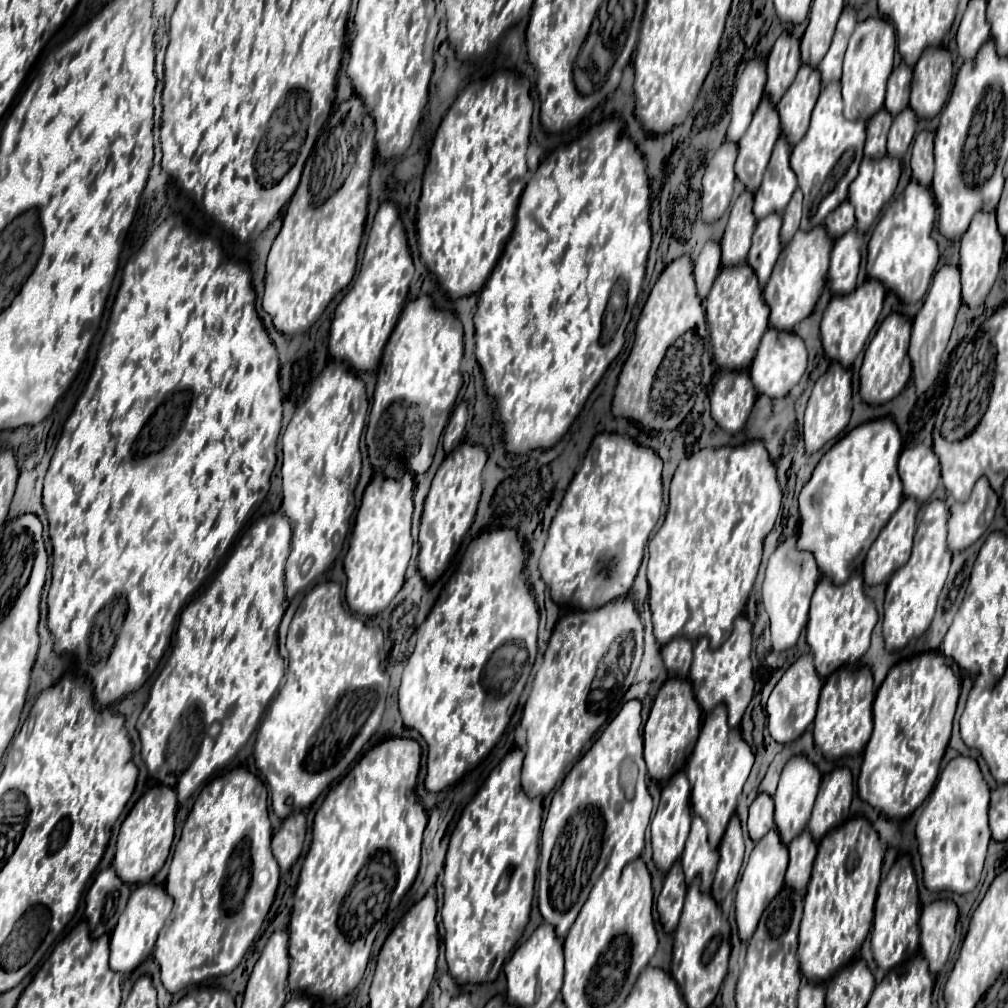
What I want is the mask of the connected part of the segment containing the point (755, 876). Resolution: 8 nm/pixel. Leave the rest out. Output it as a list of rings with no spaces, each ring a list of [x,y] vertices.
[[[775,828],[769,830],[769,834],[765,834],[765,838],[761,838],[761,842],[755,844],[755,848],[749,856],[749,862],[747,862],[743,874],[741,874],[741,880],[739,880],[739,886],[737,886],[737,896],[735,896],[737,926],[739,926],[739,936],[741,936],[743,942],[747,942],[751,938],[763,910],[775,898],[775,894],[781,890],[783,876],[785,876],[785,870],[787,870],[787,860],[789,860],[787,846],[785,846],[785,842],[781,842],[781,836]]]

